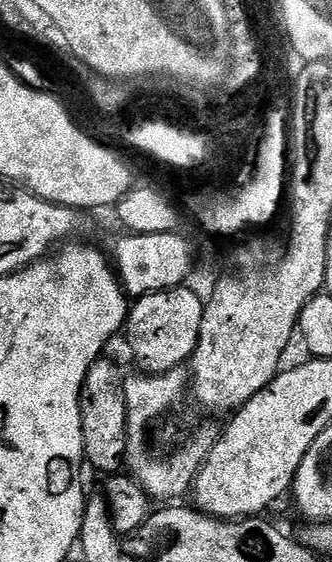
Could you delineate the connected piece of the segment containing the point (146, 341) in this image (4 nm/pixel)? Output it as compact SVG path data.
M183 285L133 300L126 316L124 336L130 342L130 351L143 372L162 375L166 371L179 370L194 354L200 337L204 299L188 288Z

